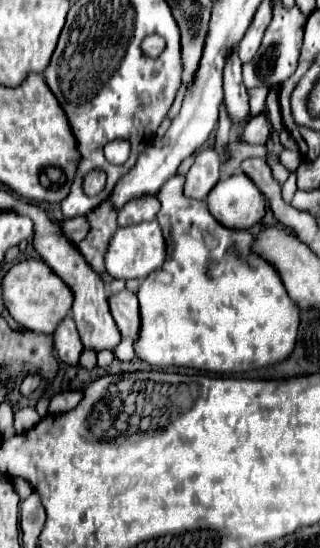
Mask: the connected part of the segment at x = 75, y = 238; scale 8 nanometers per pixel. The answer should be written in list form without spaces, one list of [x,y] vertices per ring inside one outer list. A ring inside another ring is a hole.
[[[73,217],[73,219],[69,219],[67,223],[63,223],[63,229],[65,229],[67,237],[69,237],[73,243],[79,243],[79,241],[87,235],[89,223],[87,223],[85,217]]]

